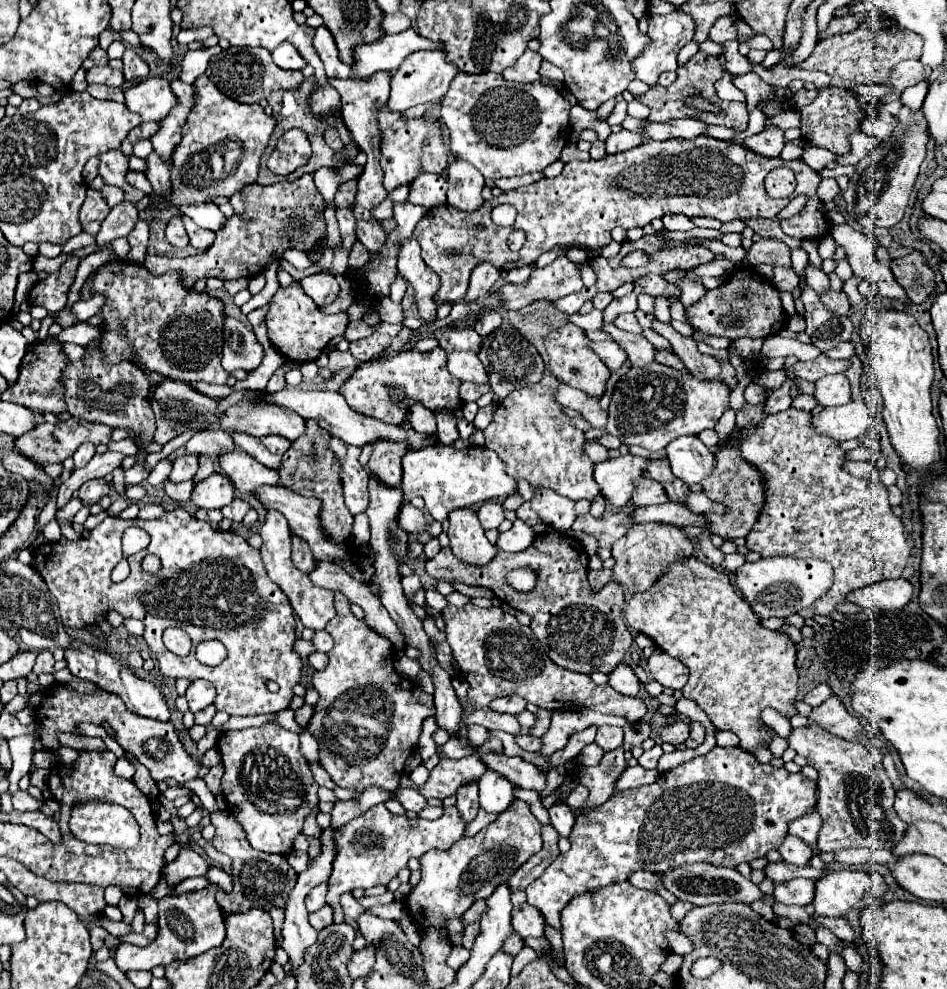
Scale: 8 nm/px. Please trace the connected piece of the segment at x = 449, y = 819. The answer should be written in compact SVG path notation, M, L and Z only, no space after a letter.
M384 804L374 806L366 814L350 820L336 832L338 854L334 860L334 870L328 880L328 894L326 902L333 910L334 923L344 922L344 913L339 900L344 892L352 892L356 888L372 888L380 884L390 884L396 874L408 866L408 860L414 856L422 856L428 850L440 848L446 850L454 842L464 836L466 822L456 814L456 808L444 808L444 814L438 820L424 820L416 818L410 820L406 816L392 814Z

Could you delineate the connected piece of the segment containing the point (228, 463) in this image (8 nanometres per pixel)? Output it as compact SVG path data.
M240 448L234 450L234 452L222 454L218 458L218 462L220 462L220 468L224 470L224 474L234 482L234 486L242 494L256 496L256 490L260 486L276 486L276 484L280 484L280 476L278 476L276 470L266 468L264 464L252 460Z

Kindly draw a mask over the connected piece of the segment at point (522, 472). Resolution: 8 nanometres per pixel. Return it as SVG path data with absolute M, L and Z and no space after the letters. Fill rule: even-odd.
M544 372L538 384L510 392L496 406L494 418L484 430L486 448L502 458L512 478L524 478L532 486L548 486L570 500L594 500L600 488L592 478L594 462L584 452L584 432L572 424L564 414L564 406L556 402L556 392L562 384L554 374Z

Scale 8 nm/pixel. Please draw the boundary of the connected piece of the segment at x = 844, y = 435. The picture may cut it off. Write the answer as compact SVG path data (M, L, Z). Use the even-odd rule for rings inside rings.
M852 400L844 406L824 408L814 416L812 424L820 434L828 434L836 440L862 438L872 426L872 410L864 400Z

